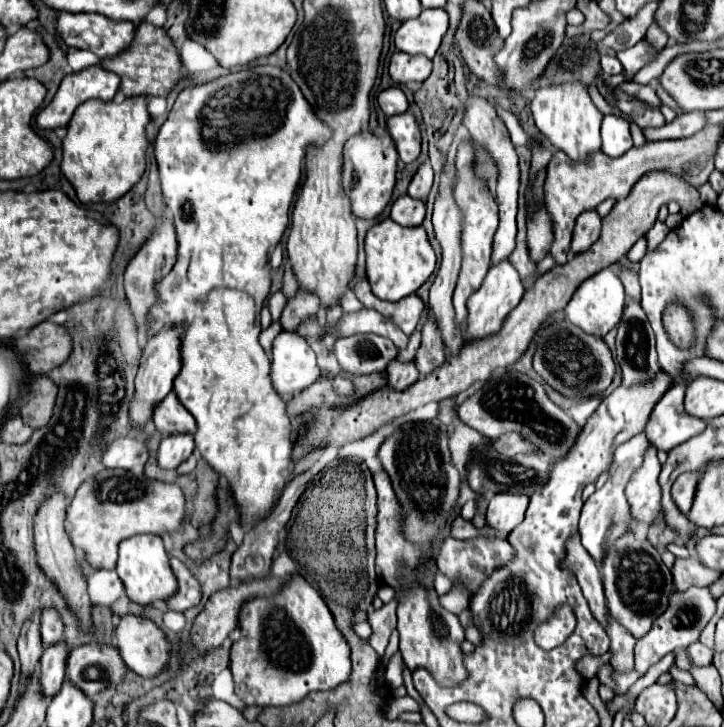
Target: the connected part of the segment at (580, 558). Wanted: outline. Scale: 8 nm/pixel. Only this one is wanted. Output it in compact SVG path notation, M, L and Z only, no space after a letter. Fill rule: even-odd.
M572 536L568 540L568 556L566 556L566 566L576 574L582 594L588 600L588 606L592 610L592 616L606 626L608 622L608 608L606 608L606 598L604 598L604 588L602 588L602 576L596 566L596 562L590 558L590 554L584 550L580 544L580 536Z

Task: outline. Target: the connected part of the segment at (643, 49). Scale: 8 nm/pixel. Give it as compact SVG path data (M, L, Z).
M642 40L642 42L638 42L636 46L618 52L618 58L620 58L622 66L626 66L626 70L628 70L628 68L630 68L630 70L640 70L640 68L646 66L656 54L658 54L658 52L656 52L646 40Z

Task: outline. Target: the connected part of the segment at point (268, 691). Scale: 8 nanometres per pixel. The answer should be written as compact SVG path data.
M302 576L292 578L276 596L254 598L240 612L242 638L232 646L230 670L238 698L250 706L286 706L310 692L348 682L350 646L338 632L326 602Z

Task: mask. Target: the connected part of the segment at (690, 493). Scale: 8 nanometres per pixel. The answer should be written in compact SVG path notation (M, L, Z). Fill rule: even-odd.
M684 472L672 484L672 498L682 514L688 514L692 508L698 478L700 478L700 472Z

